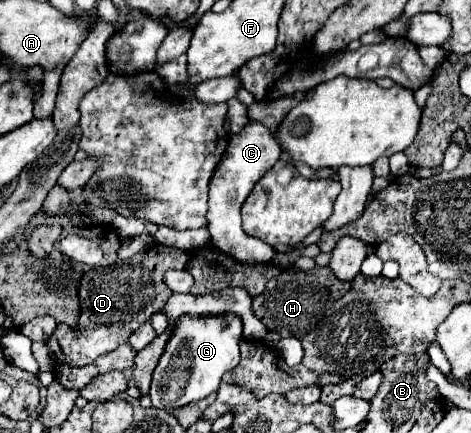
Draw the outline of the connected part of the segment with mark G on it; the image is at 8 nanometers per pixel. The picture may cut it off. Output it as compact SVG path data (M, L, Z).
M218 313L218 315L180 315L174 321L174 327L170 331L170 339L166 343L166 349L152 373L152 385L150 385L150 399L156 409L172 411L176 407L188 405L192 401L200 401L212 393L216 393L220 379L226 371L234 369L240 361L240 341L244 339L242 333L242 319L236 313Z

